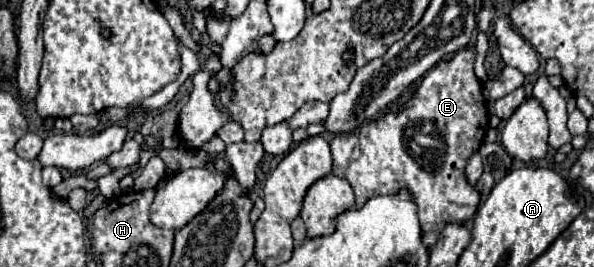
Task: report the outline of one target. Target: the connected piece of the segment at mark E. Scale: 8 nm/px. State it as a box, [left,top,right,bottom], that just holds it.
[331,49,489,247]

